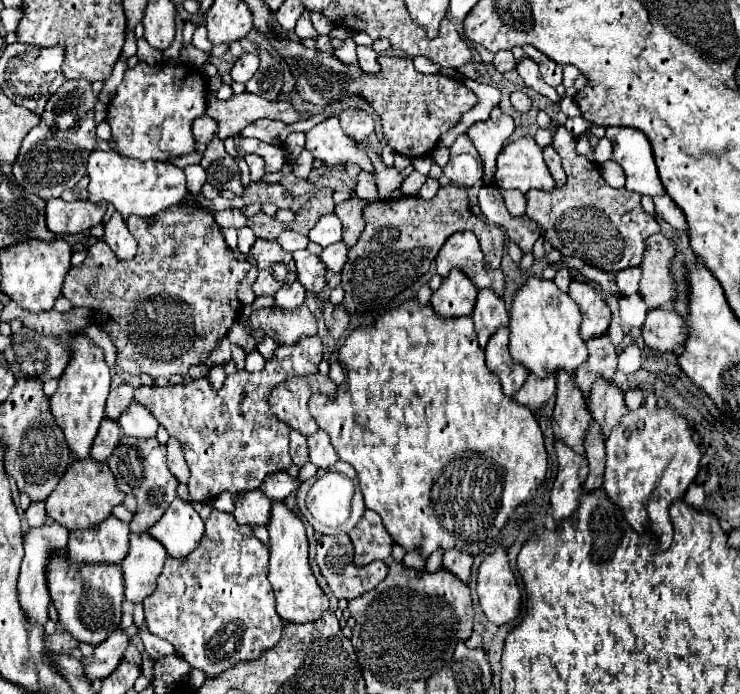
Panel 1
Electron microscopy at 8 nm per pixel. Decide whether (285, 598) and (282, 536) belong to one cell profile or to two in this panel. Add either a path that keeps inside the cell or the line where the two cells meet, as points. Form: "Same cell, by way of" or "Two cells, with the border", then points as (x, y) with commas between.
Same cell, by way of (290, 567)

